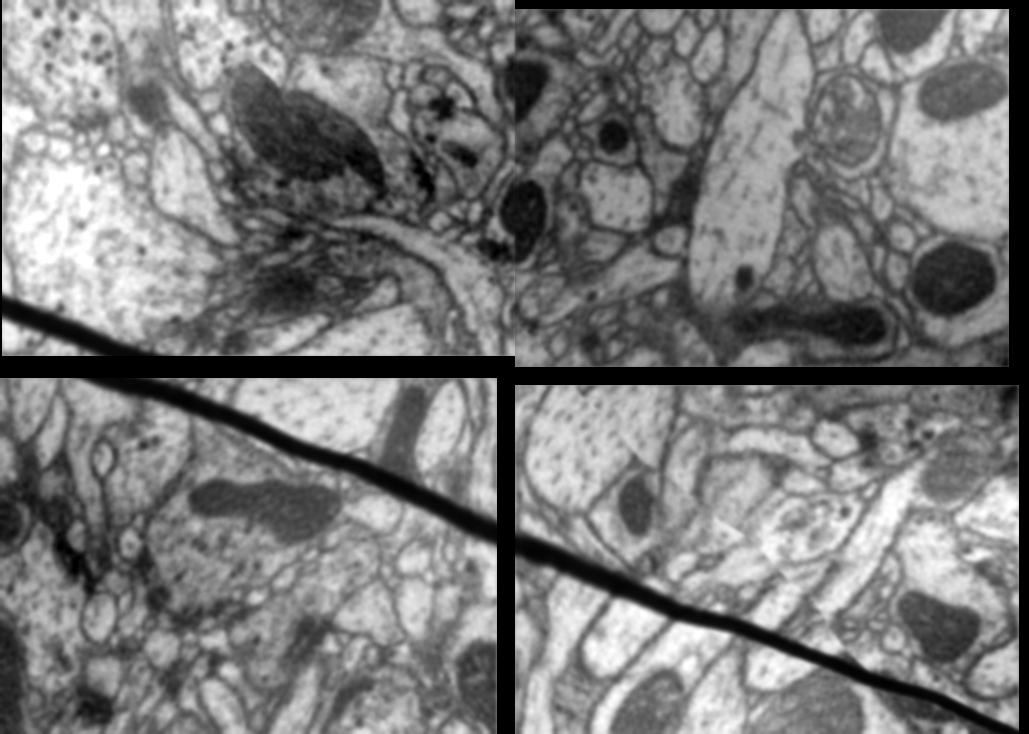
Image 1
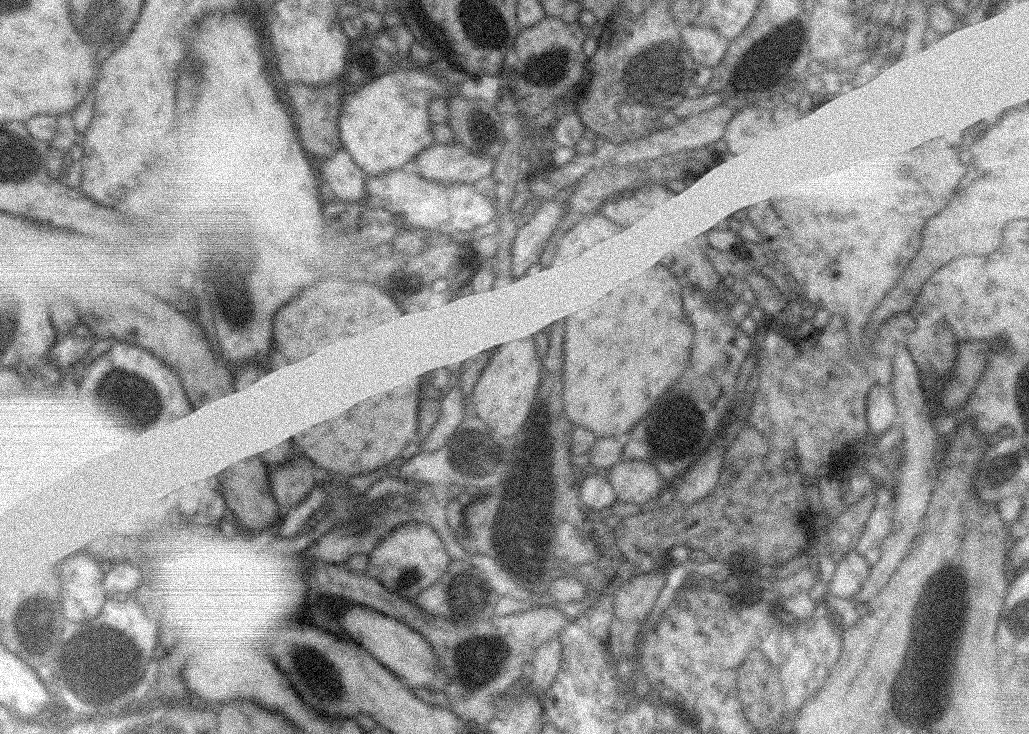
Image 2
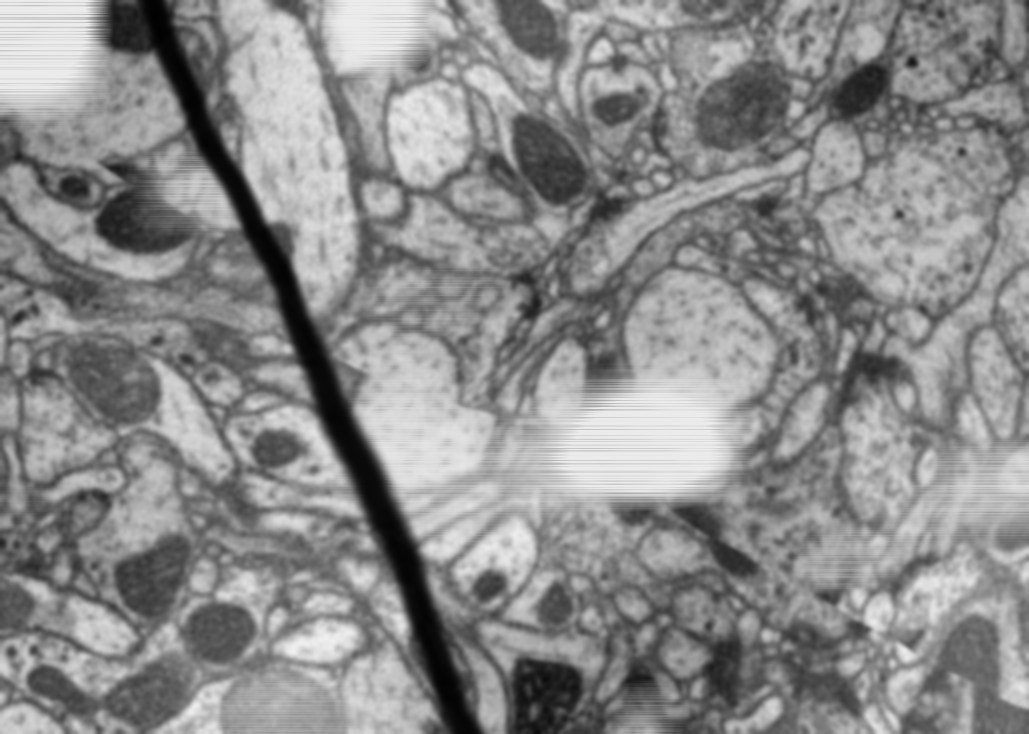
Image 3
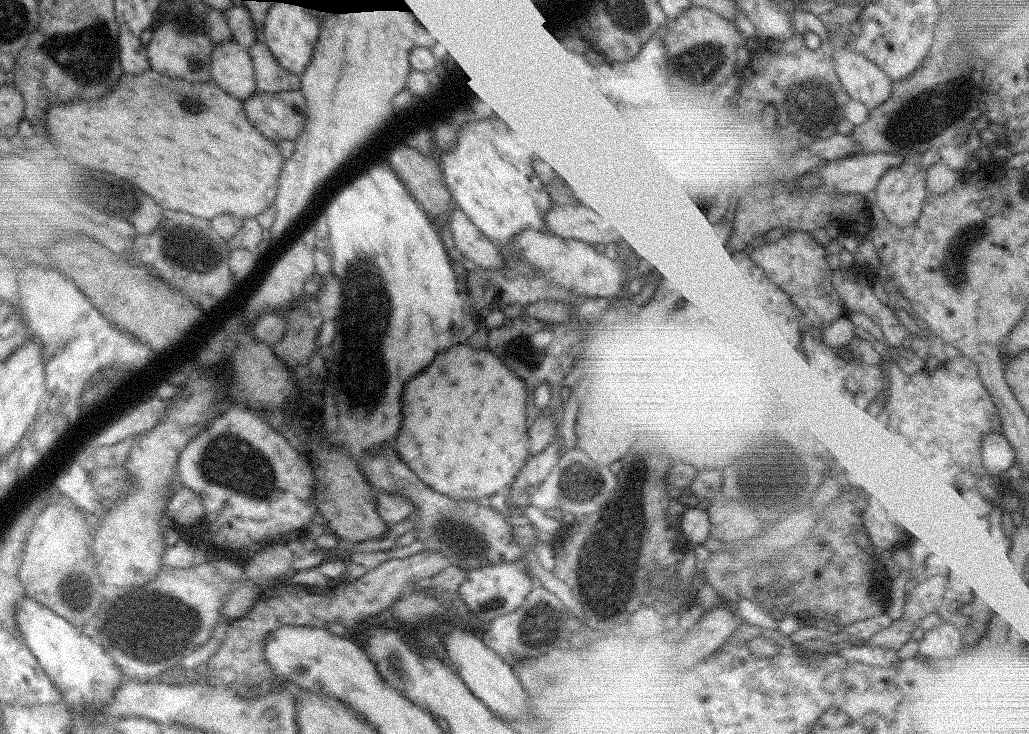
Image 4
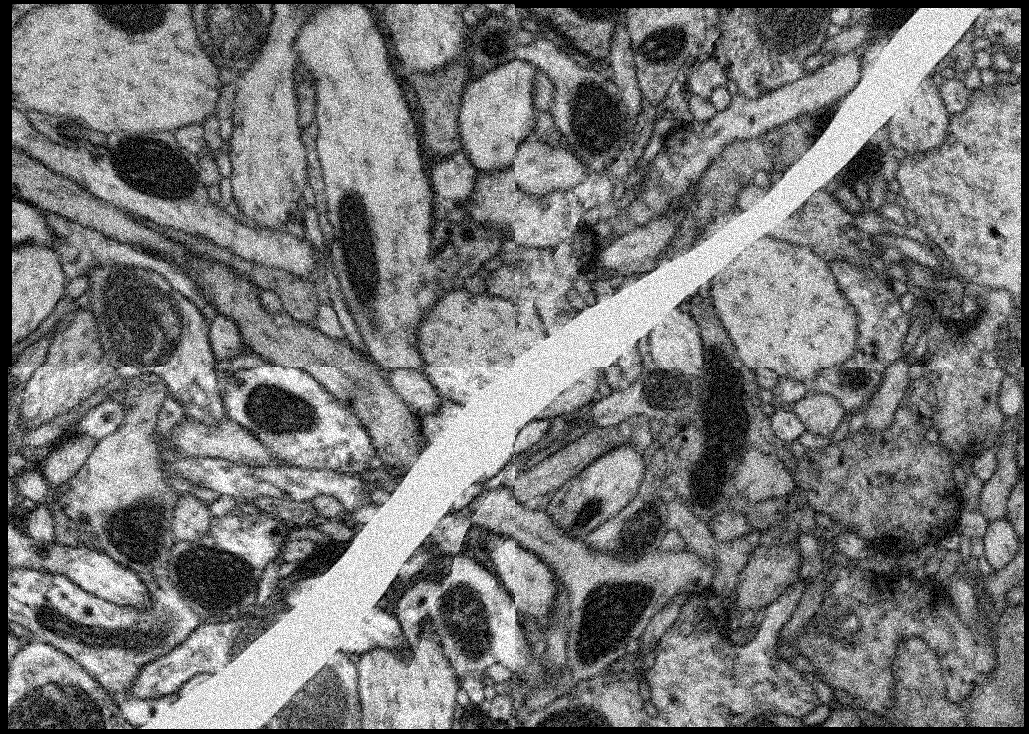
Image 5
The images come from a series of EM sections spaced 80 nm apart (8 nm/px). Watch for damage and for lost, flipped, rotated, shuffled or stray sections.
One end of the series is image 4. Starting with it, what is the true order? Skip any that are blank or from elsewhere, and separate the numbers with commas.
4, 2, 5, 3, 1

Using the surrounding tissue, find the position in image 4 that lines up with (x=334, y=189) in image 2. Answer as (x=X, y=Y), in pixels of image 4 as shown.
(x=462, y=247)

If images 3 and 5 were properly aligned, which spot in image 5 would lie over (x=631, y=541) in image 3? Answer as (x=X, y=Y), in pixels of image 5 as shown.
(x=730, y=462)

